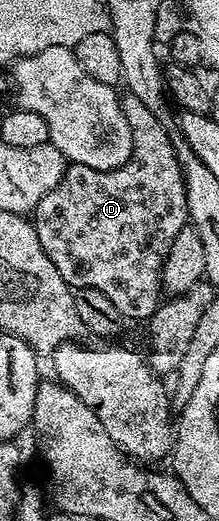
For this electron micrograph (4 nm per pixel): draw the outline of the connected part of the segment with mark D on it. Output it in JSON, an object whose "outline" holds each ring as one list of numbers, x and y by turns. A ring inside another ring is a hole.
{"outline":[[130,93,124,94,121,102,133,137,129,159,112,171,89,169,89,165,80,163,70,164,61,181,57,181,57,185,53,185,53,189,49,189,35,206,33,222,41,249,45,249,49,261,57,265,57,273,65,277,71,288,97,289,97,293,105,293,105,297,113,301,124,320,147,321,161,302,163,262,169,253,169,245,173,245,173,237,177,237,177,233,189,223,185,181,175,152,175,139,159,124,162,123,160,116,145,109,145,105]]}

